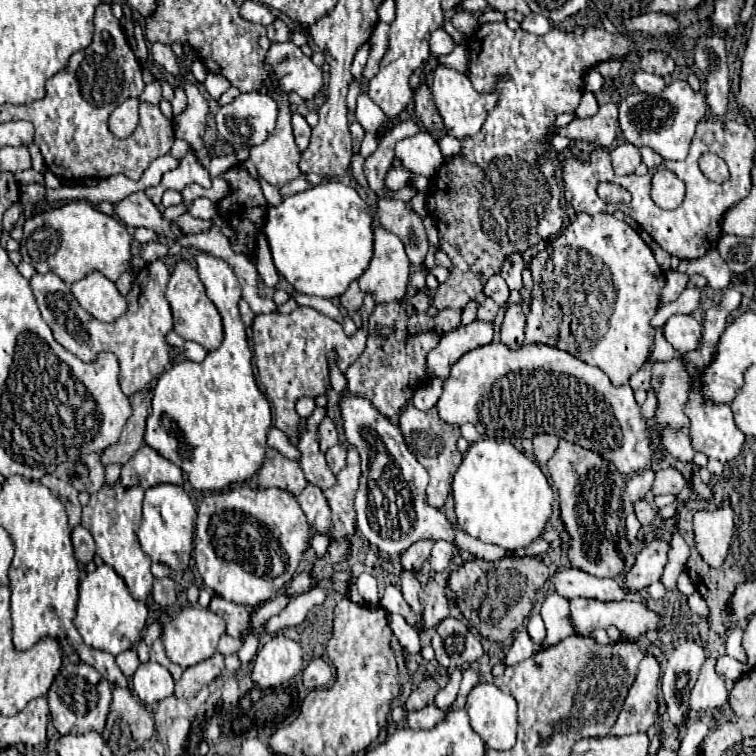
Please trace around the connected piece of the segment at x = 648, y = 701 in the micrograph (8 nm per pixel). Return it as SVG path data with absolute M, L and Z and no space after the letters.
M645 656L627 694L627 700L619 712L619 718L611 728L611 736L647 732L647 728L657 720L659 674L659 662L653 656Z

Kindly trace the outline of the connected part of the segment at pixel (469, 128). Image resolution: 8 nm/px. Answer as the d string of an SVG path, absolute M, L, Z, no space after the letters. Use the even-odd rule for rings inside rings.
M437 64L435 74L433 74L431 92L433 92L435 104L439 108L439 114L443 116L443 122L445 122L445 128L447 128L449 136L465 138L465 136L471 136L471 134L479 132L479 128L485 122L489 110L487 110L485 94L477 92L471 86L471 80L467 78L467 74L463 74L459 70L453 70L453 68L445 66L445 64Z

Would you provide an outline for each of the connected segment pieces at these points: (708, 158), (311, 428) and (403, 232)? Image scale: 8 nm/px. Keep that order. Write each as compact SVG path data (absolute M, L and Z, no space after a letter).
M711 152L703 154L699 159L699 167L709 180L716 183L723 183L729 178L727 164L717 154L711 154Z
M315 408L315 412L307 420L303 420L303 430L299 434L299 450L303 452L301 468L305 472L305 478L323 490L337 484L337 478L327 466L325 456L321 454L317 444L317 426L325 418L325 414L325 408Z
M377 198L377 214L381 226L403 240L411 264L421 266L427 254L427 234L421 216L397 198Z

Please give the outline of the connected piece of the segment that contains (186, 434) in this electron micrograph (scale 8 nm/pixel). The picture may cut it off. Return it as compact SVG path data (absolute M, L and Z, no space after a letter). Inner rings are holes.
M189 250L189 252L197 262L197 270L207 288L209 300L217 306L223 318L223 344L217 350L211 350L203 362L197 364L191 360L183 360L175 364L171 372L165 370L159 376L157 386L153 390L153 410L151 410L151 416L147 418L145 442L153 450L157 450L163 458L175 462L187 474L195 490L211 492L211 490L223 490L235 482L245 482L259 470L265 458L267 432L271 430L271 406L255 382L251 348L249 348L246 328L238 309L242 290L233 269L227 262L219 258L211 258L209 254L199 254L195 250Z

